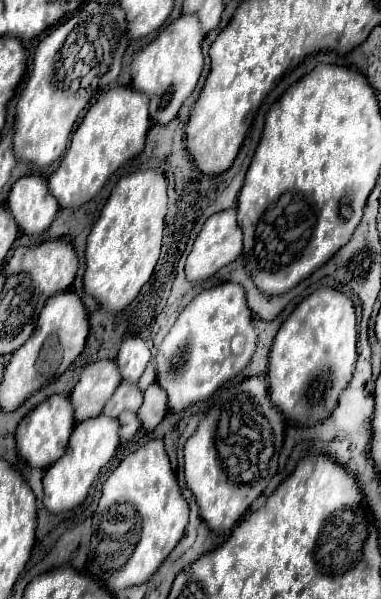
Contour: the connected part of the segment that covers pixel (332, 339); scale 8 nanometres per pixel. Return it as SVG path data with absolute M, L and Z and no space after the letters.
M323 287L305 297L287 321L279 327L269 355L269 393L273 403L299 425L325 421L337 405L339 393L347 387L357 359L357 317L353 301Z

